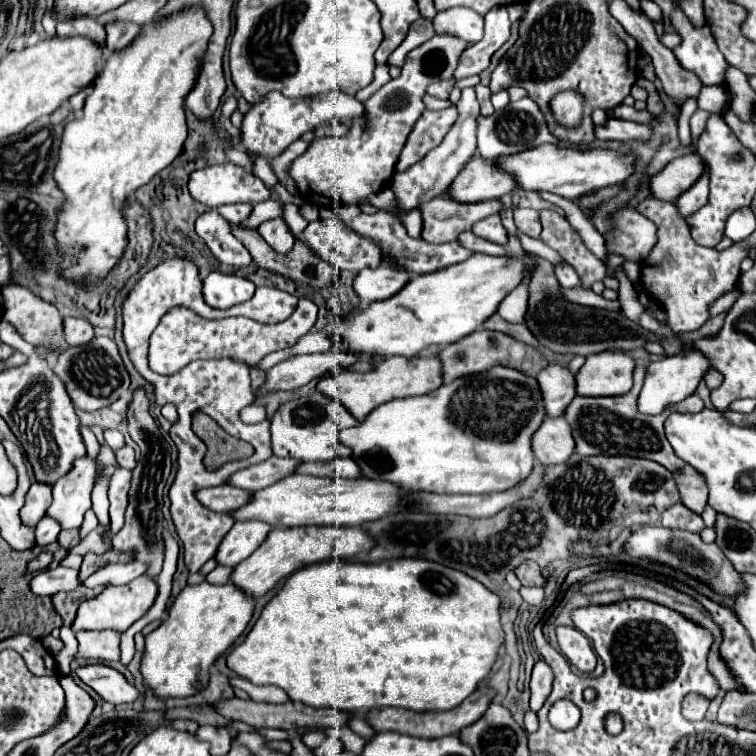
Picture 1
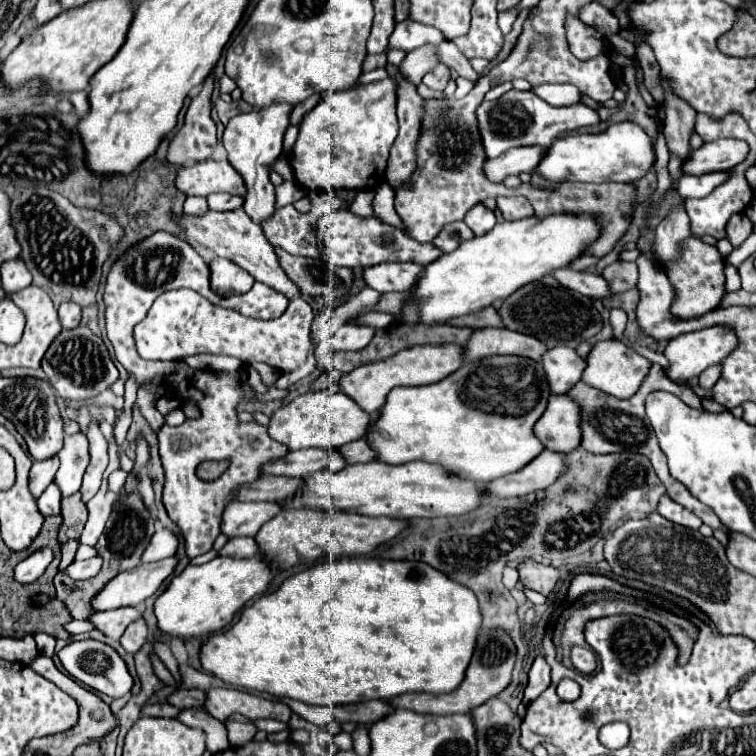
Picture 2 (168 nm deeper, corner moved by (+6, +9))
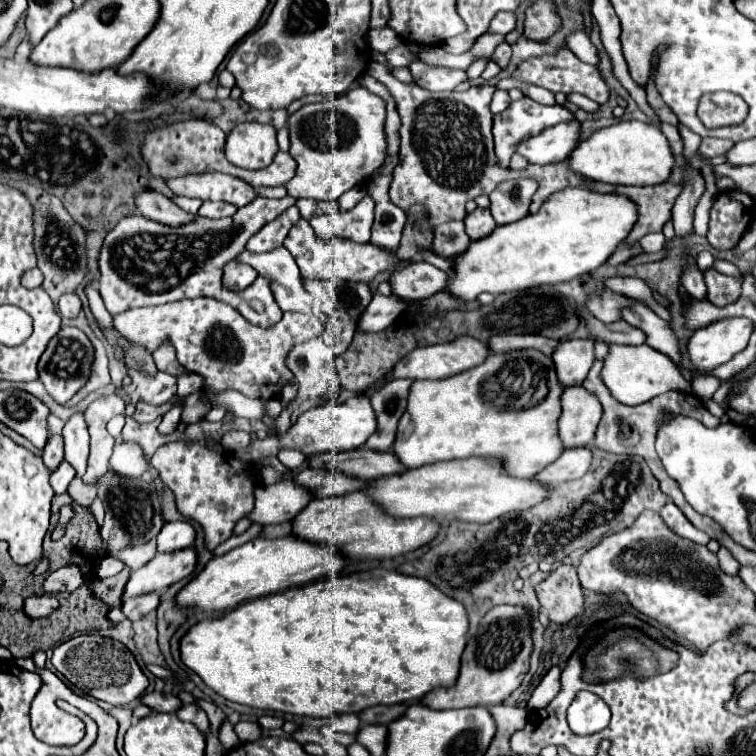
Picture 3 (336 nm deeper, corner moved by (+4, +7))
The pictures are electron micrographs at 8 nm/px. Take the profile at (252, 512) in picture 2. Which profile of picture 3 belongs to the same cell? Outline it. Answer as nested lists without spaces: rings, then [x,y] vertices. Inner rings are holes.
[[[293,479],[261,485],[255,493],[255,507],[247,513],[247,519],[255,525],[275,525],[293,519],[305,503],[311,501],[311,493],[293,483]]]

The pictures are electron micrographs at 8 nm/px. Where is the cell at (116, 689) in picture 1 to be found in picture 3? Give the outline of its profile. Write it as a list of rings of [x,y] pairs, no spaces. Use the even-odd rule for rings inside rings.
[[[99,635],[73,637],[53,649],[51,661],[55,669],[61,671],[65,679],[71,681],[75,687],[111,705],[127,705],[147,689],[147,677],[139,669],[133,653],[119,641],[113,639],[107,641],[107,637]]]

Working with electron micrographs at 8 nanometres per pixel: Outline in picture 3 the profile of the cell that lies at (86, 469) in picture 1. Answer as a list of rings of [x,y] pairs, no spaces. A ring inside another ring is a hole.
[[[83,413],[73,415],[65,423],[63,439],[65,439],[65,461],[75,469],[75,477],[81,479],[85,473],[87,455],[89,455],[89,435],[87,435]]]

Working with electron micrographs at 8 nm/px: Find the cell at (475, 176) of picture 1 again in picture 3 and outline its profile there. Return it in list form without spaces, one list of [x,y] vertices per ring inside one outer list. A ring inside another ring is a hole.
[[[579,121],[559,123],[547,131],[541,131],[533,139],[519,145],[517,153],[533,165],[551,165],[567,159],[569,151],[579,143]]]

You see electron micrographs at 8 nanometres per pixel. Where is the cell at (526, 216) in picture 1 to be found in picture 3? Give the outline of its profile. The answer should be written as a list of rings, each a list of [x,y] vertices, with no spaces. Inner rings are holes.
[[[519,179],[519,181],[507,181],[501,183],[491,195],[491,215],[497,221],[497,225],[513,223],[529,215],[531,197],[537,191],[537,183],[531,179]]]

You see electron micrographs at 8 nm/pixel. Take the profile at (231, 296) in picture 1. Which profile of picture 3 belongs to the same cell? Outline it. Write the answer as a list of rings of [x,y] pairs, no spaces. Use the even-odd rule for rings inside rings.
[[[229,261],[223,267],[223,287],[233,291],[247,289],[257,279],[257,271],[249,265],[243,265],[239,261]]]

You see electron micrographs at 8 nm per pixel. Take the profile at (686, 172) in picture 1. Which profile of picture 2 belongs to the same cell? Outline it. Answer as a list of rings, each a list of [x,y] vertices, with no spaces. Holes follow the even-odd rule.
[[[717,139],[705,143],[701,149],[693,151],[691,157],[683,163],[685,175],[703,175],[711,171],[727,171],[743,163],[749,155],[749,145],[739,139]]]

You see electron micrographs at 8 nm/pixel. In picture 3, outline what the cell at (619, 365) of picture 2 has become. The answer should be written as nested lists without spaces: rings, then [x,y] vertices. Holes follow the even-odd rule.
[[[609,345],[609,353],[603,359],[601,379],[611,395],[623,405],[639,405],[663,391],[691,391],[691,383],[683,379],[677,365],[663,353],[655,351],[649,345]]]

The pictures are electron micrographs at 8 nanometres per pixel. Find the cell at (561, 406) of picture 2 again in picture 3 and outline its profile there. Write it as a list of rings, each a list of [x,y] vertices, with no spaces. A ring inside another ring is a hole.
[[[567,387],[561,395],[561,417],[557,419],[557,435],[565,449],[593,443],[597,423],[601,419],[601,403],[583,387]]]

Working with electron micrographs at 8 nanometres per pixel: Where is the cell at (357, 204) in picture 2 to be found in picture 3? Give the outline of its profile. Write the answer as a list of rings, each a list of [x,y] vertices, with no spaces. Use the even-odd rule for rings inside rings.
[[[365,195],[351,211],[317,215],[309,219],[309,225],[319,237],[347,237],[357,243],[367,243],[373,225],[373,199]]]

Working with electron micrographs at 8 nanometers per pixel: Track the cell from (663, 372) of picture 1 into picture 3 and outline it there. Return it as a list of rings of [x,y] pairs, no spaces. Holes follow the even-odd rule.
[[[743,317],[721,319],[695,331],[687,343],[691,365],[701,373],[717,369],[747,347],[751,333],[751,321]]]

